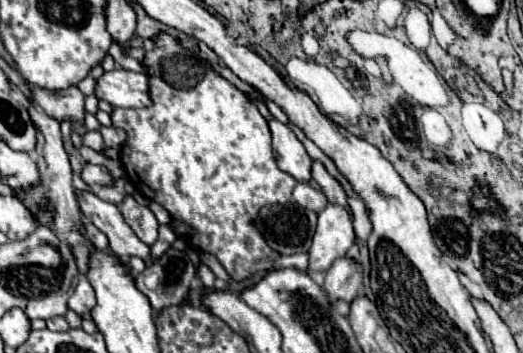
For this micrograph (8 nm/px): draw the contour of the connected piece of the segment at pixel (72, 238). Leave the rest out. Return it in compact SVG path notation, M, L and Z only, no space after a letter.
M31 101L31 107L29 107L29 115L31 115L31 121L35 123L35 129L37 129L37 165L39 165L39 173L41 173L41 187L29 191L29 195L27 195L27 199L23 203L29 209L47 205L47 207L53 207L57 211L57 217L55 217L55 223L53 223L51 229L63 243L67 243L73 249L79 273L85 273L87 271L89 249L85 245L87 239L81 235L81 217L83 215L81 215L81 209L77 205L75 187L71 183L73 171L71 171L71 165L69 165L69 157L67 157L67 153L63 149L59 123L51 115L45 115L45 111L41 111L41 107L37 107L33 101Z

